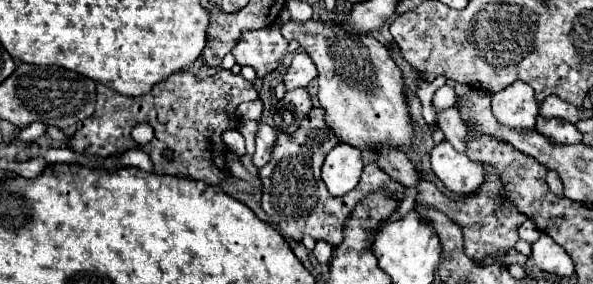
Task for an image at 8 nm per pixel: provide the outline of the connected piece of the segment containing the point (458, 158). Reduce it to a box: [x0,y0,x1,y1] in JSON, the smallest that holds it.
[431,140,483,194]

